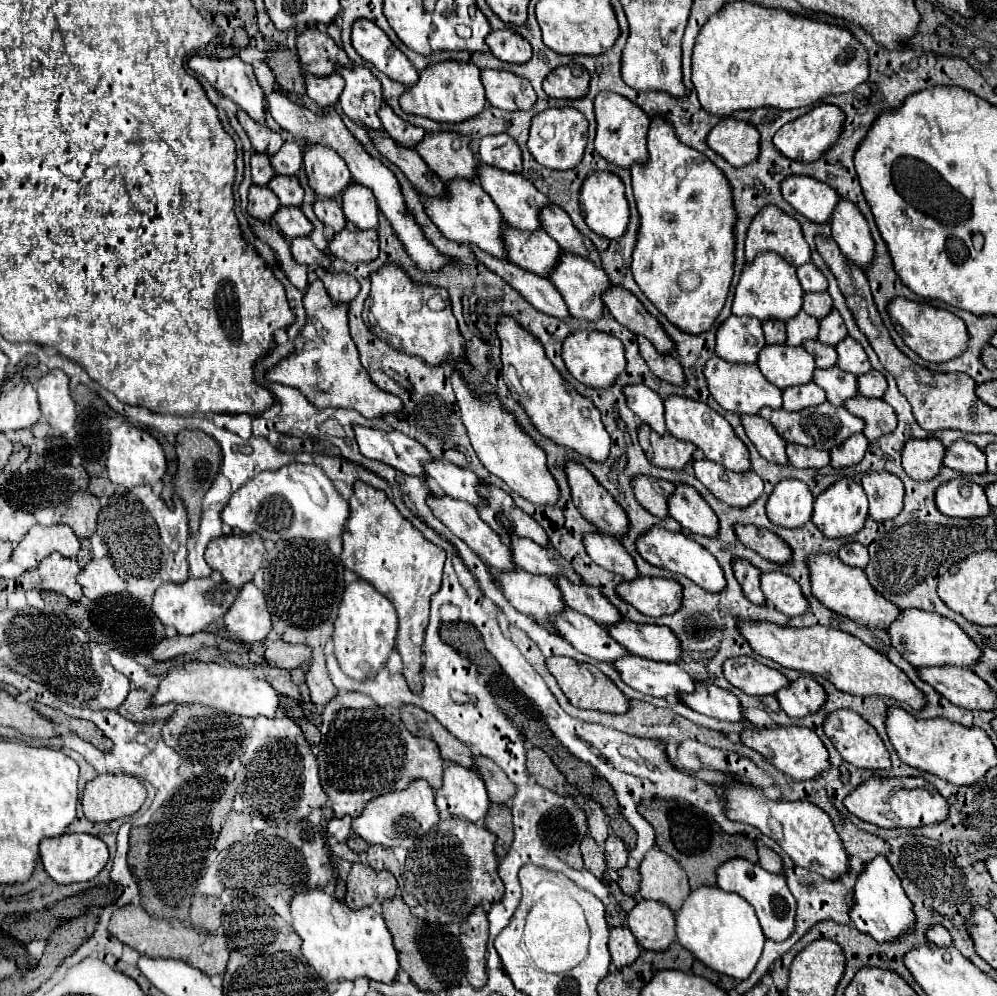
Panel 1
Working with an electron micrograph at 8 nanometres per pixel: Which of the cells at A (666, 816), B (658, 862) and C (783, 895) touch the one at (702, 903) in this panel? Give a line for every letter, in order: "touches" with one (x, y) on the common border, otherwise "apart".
A: touches (703, 885)
B: touches (683, 902)
C: touches (751, 907)

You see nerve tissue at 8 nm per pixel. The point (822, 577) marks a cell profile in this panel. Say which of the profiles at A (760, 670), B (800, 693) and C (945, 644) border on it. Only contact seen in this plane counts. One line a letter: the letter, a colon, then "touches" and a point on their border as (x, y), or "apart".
A: apart
B: apart
C: touches (893, 620)

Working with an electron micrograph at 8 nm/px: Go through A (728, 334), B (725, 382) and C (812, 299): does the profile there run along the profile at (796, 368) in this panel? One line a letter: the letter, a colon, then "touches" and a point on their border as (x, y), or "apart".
A: touches (759, 352)
B: touches (766, 377)
C: apart

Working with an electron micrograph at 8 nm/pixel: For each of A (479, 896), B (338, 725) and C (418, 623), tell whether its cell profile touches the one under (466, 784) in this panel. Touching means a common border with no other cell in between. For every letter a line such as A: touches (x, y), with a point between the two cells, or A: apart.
A: touches (465, 819)
B: touches (442, 777)
C: apart

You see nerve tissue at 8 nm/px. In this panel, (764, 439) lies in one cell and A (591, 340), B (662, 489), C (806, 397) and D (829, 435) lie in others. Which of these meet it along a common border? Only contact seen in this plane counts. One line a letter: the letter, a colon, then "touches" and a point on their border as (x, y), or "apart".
A: apart
B: apart
C: apart
D: touches (773, 427)

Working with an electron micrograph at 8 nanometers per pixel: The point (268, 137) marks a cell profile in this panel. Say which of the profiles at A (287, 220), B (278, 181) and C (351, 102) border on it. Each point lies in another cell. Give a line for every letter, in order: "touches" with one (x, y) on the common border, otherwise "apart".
A: apart
B: apart
C: apart

